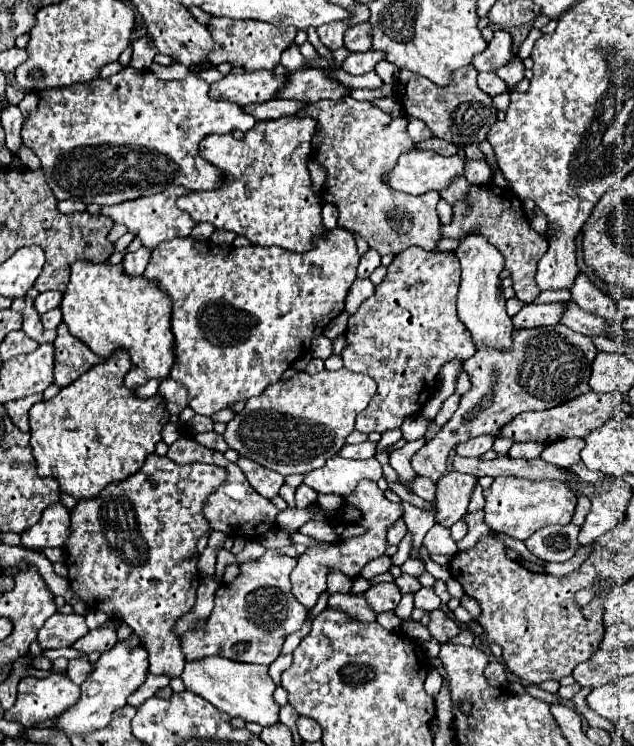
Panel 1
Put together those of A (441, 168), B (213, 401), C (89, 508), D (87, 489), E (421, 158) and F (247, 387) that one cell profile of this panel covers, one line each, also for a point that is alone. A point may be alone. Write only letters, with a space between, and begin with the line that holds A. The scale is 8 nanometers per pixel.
A E
B F
C
D

